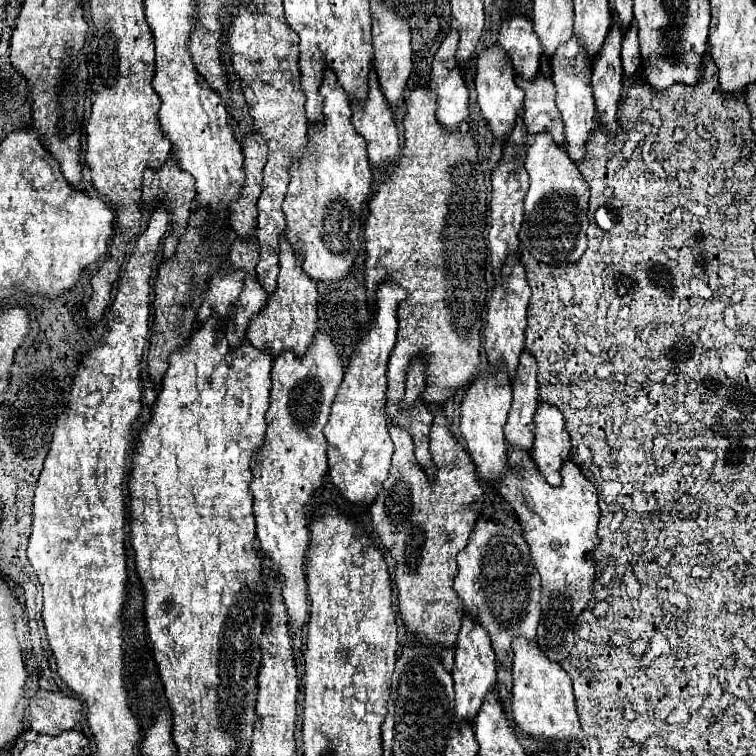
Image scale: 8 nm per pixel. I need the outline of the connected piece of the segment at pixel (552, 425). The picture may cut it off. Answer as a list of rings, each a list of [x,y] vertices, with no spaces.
[[[540,403],[536,413],[536,441],[532,459],[538,471],[552,487],[562,485],[560,469],[570,457],[570,435],[564,425],[564,415],[546,403]]]

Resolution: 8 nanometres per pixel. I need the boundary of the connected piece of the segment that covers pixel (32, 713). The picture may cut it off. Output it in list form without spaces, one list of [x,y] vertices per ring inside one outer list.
[[[38,691],[28,705],[30,729],[38,733],[60,735],[60,731],[74,729],[80,717],[82,703],[78,699],[52,691]]]

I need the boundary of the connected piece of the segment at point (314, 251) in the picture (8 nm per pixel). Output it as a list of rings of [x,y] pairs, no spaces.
[[[328,71],[322,83],[324,127],[308,127],[304,157],[292,167],[288,195],[282,211],[286,215],[286,241],[302,257],[302,269],[316,283],[344,279],[360,253],[362,211],[372,193],[372,169],[366,153],[366,141],[352,127],[352,105],[338,85],[336,75]]]

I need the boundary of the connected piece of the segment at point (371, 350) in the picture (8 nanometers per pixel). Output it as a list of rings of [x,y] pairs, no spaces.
[[[396,283],[380,285],[370,331],[358,343],[356,353],[350,359],[344,381],[334,399],[330,419],[324,427],[328,439],[328,475],[332,477],[338,493],[356,507],[370,507],[376,501],[376,495],[380,493],[390,471],[394,445],[388,435],[386,365],[396,343],[396,309],[404,297],[406,291]]]

